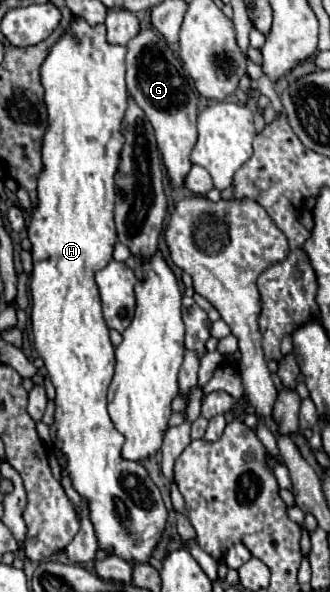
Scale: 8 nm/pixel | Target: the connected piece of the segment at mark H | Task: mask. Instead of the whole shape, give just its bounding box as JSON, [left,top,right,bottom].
[27,19,167,565]

